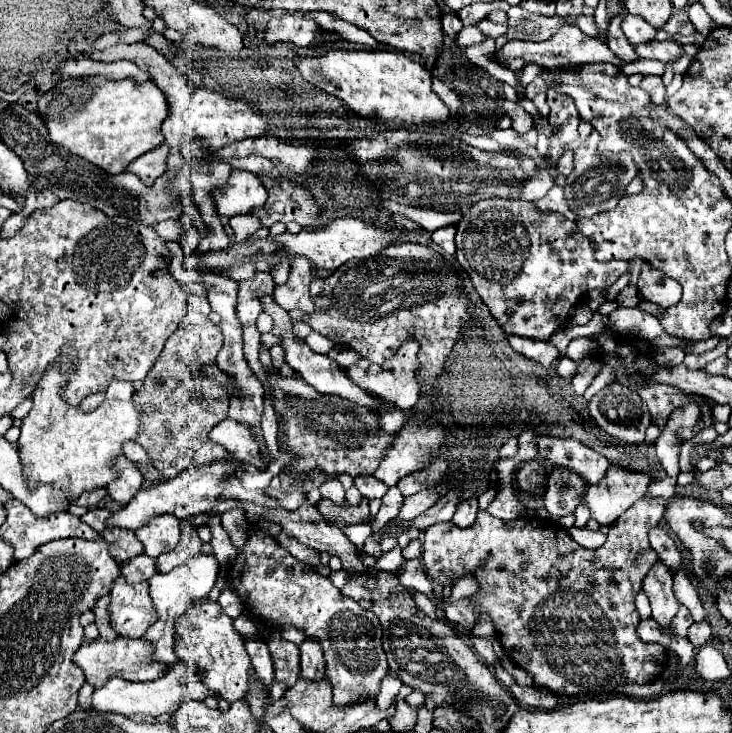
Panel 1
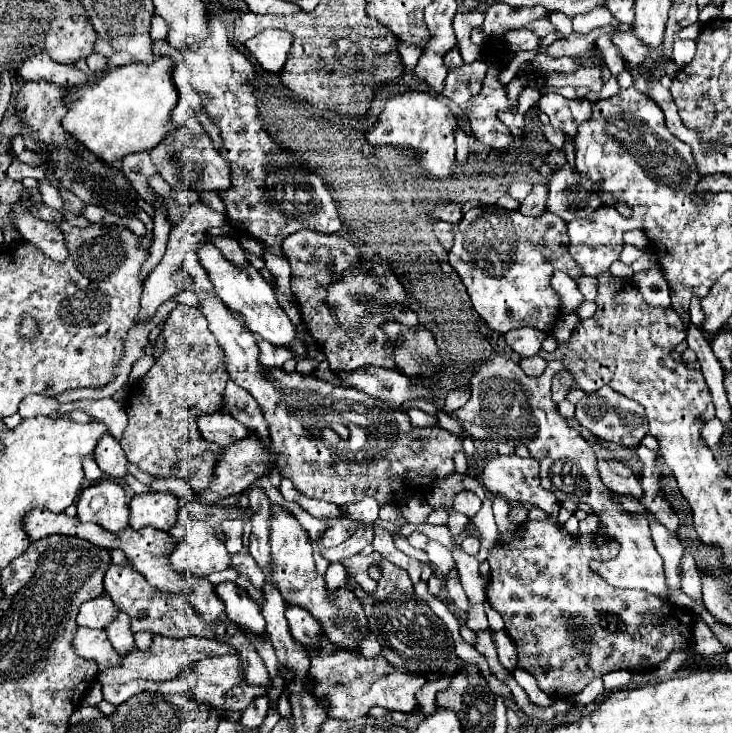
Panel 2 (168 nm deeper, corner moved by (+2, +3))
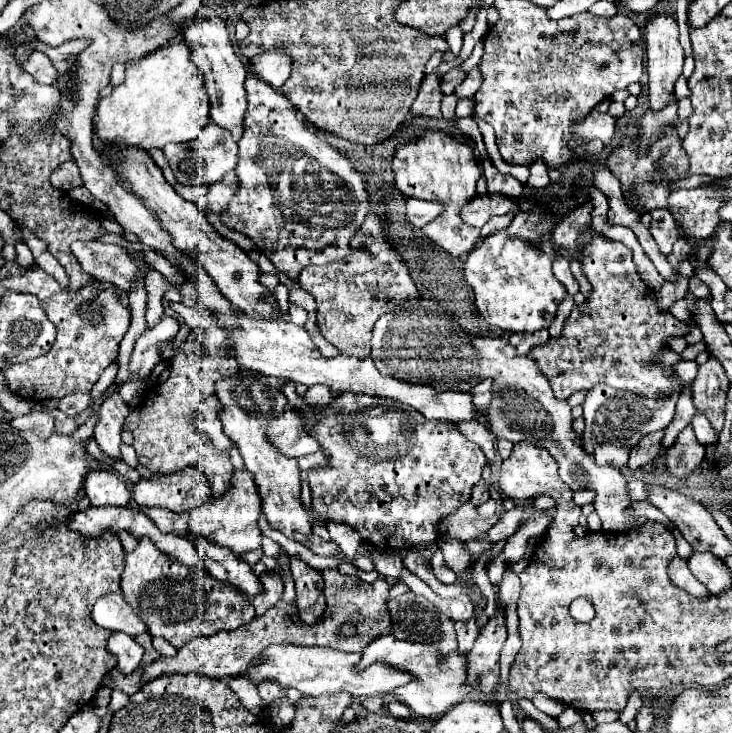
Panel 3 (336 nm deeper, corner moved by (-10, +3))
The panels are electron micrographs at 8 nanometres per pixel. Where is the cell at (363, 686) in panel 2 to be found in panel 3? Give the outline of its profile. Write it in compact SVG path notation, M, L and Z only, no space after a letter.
M380 635L378 639L372 639L368 647L362 651L362 659L358 669L364 669L372 663L386 663L398 671L414 675L416 681L410 681L398 689L394 689L394 697L398 697L400 703L408 705L416 715L420 717L440 717L444 711L454 707L456 703L466 700L482 700L482 692L475 687L464 687L466 679L466 657L462 657L458 651L454 651L448 657L438 657L436 647L420 647L420 643L402 643L398 639L392 639L392 635Z

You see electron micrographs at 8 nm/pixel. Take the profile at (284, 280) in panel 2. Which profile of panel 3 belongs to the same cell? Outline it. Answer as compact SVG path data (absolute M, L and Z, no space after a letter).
M290 303L290 309L288 309L288 315L290 315L290 321L296 323L296 325L304 325L308 321L308 311Z

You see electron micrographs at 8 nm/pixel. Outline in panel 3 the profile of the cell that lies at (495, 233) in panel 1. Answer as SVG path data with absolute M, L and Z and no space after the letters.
M506 229L488 235L480 247L468 253L464 263L464 277L474 291L480 315L490 325L512 333L548 329L556 319L558 305L566 297L564 285L552 273L552 263L558 255L562 255L558 249L544 253L536 247L516 247L516 239L510 239Z

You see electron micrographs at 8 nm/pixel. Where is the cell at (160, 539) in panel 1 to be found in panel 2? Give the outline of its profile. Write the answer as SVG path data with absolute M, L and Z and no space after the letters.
M142 493L134 495L128 507L134 529L154 525L156 529L168 531L178 513L178 497L174 493Z

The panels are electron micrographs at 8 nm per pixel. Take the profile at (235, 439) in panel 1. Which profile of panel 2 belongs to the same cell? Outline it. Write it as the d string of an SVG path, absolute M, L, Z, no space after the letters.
M226 411L202 415L198 419L198 429L206 441L216 443L220 447L228 447L248 435L248 429L242 423L238 423L236 419L232 419L232 415L228 415Z

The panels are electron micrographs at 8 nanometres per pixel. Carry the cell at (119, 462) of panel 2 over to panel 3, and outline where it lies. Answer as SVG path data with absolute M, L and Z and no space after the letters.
M110 395L100 407L98 425L94 429L94 439L96 439L98 447L112 461L122 459L122 453L120 453L122 437L120 437L120 433L122 433L122 425L124 425L128 415L130 415L130 409L118 395Z

